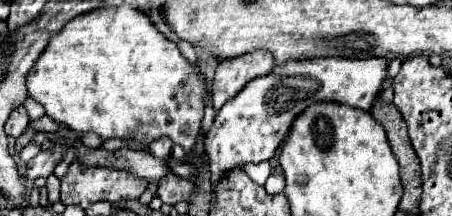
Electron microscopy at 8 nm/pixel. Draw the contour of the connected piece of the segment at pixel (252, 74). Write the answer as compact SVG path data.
M249 51L239 57L223 59L215 71L211 85L213 109L219 111L227 99L235 97L245 87L245 83L259 75L267 75L273 67L275 63L269 51Z

